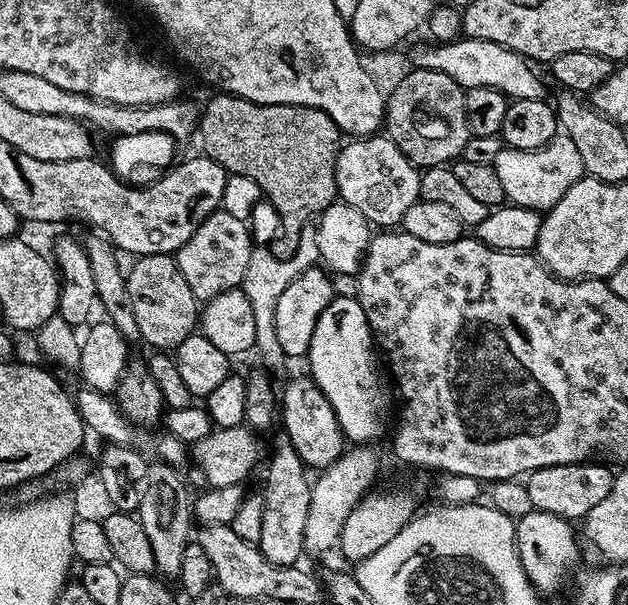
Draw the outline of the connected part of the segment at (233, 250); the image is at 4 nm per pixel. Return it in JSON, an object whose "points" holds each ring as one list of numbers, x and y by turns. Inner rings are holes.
{"points":[[218,209,202,220,194,236,182,244,174,257,178,272,182,272,186,284,190,284,190,292,194,292,197,303,205,304,219,293,242,286,253,247,249,223,230,216,230,212,224,209]]}

